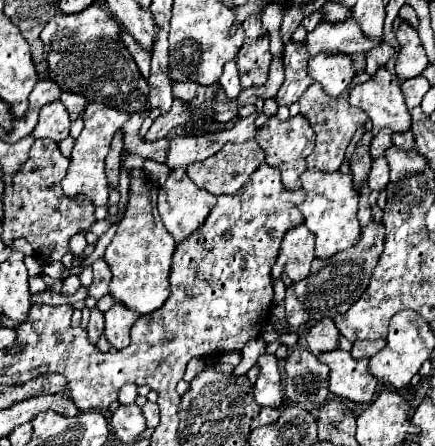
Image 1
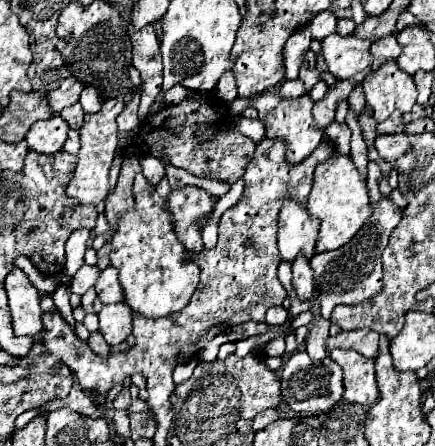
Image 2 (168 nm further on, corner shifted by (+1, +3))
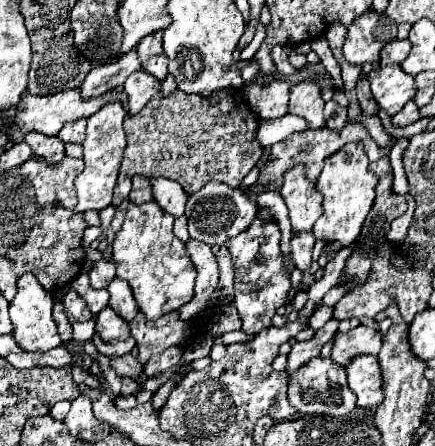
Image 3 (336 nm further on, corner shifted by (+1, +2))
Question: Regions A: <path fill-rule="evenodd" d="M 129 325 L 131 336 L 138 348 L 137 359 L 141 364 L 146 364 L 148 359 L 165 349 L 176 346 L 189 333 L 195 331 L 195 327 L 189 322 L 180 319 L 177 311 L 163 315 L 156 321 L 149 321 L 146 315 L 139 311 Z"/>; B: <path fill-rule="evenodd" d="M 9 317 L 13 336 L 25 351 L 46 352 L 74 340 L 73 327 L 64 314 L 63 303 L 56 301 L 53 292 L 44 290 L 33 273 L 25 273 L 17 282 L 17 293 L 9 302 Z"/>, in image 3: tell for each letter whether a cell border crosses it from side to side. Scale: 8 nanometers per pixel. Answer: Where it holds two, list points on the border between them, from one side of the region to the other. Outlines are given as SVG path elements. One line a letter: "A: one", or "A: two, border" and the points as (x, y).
A: one
B: two, border (55, 300), (52, 307), (52, 317), (57, 334), (62, 342)

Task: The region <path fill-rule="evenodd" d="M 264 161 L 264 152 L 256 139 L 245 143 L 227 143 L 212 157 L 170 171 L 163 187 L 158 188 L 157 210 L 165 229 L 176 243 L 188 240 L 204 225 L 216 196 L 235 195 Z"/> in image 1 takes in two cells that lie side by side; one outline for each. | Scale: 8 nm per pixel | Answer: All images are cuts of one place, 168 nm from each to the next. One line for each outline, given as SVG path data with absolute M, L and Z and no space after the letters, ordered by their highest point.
M251 139L245 143L227 143L212 157L203 161L191 163L184 166L188 177L195 184L205 191L209 191L213 196L235 195L247 179L256 172L257 166L264 161L264 152L256 139Z
M175 168L170 171L169 178L163 187L158 188L159 198L157 200L157 210L165 229L174 237L176 243L188 240L192 234L204 225L206 218L211 212L211 208L216 205L216 196L209 191L199 188L192 181L185 168Z

